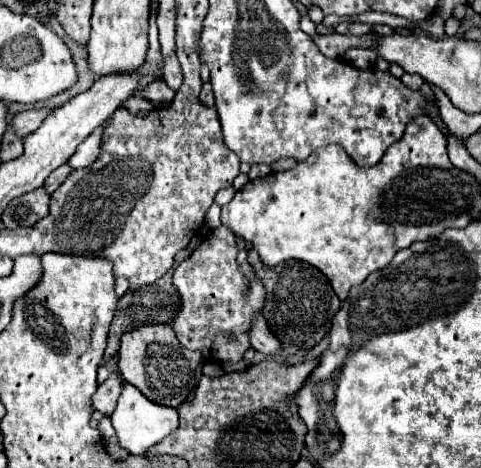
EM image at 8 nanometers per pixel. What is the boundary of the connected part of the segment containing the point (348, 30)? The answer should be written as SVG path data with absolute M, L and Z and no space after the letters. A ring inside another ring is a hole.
M341 22L335 26L337 34L351 34L351 36L363 36L371 32L369 24L357 24L357 22Z

